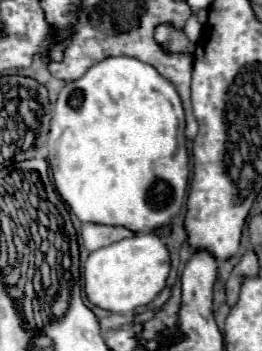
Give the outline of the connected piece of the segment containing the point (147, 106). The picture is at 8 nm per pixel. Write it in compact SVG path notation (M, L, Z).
M128 56L106 58L106 60L98 62L96 66L92 66L82 78L68 82L60 90L58 100L54 104L54 114L50 120L50 132L48 132L46 144L48 144L48 164L52 168L54 184L60 192L62 200L70 206L70 210L74 212L74 216L80 222L122 226L134 234L140 234L140 232L152 232L156 228L162 228L180 214L184 194L186 194L186 184L188 184L188 150L186 150L186 138L184 138L184 110L182 110L182 102L180 102L180 96L174 90L174 86L168 80L164 80L158 74L158 70L152 68L150 64L144 64L144 62L140 62L136 58L128 58Z

